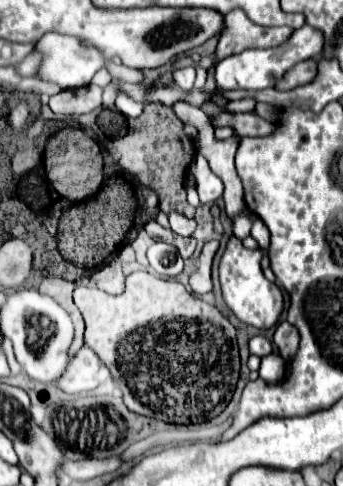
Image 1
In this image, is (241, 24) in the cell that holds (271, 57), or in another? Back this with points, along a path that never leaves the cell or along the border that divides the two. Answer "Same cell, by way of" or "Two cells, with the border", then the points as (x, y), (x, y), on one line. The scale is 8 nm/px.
Two cells, with the border (219, 61), (229, 58), (234, 54), (240, 54), (240, 52), (247, 49), (265, 49), (265, 47), (279, 46), (288, 40), (293, 29)

